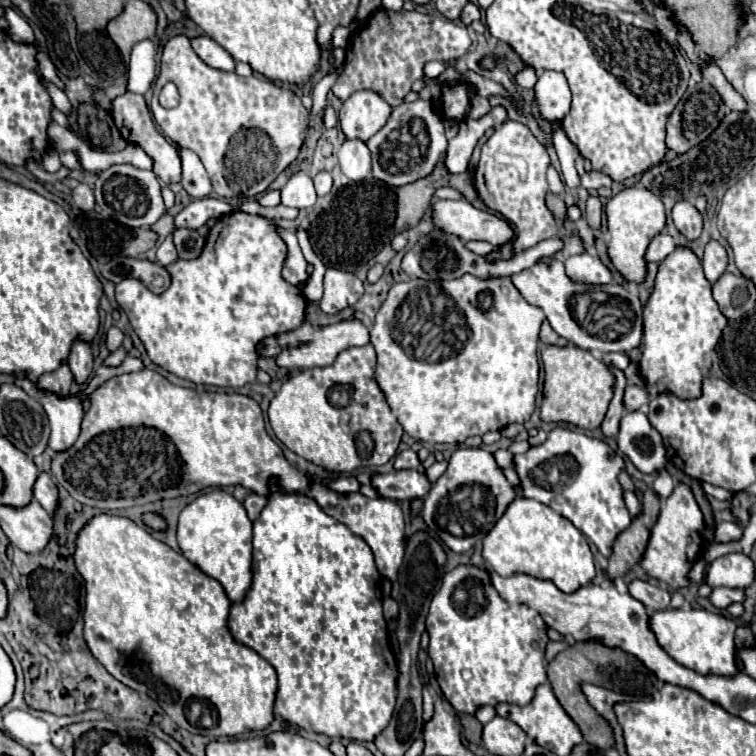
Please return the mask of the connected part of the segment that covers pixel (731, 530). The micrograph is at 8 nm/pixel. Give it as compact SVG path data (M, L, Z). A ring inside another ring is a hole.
M720 522L716 526L716 542L734 542L742 538L742 526L736 522Z

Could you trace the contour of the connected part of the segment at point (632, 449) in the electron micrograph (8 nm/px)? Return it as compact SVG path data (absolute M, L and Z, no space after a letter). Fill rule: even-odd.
M626 412L620 420L620 432L616 436L618 448L642 474L654 474L666 464L666 450L662 436L648 422L642 412Z

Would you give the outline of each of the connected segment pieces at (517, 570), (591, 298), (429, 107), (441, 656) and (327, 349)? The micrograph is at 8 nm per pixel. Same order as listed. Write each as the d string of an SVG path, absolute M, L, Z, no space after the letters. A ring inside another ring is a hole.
M520 496L506 508L502 518L486 534L482 556L500 576L528 574L554 582L562 592L574 592L576 588L590 584L596 574L586 536L550 506Z
M560 260L538 262L532 268L514 274L512 282L530 304L544 310L550 326L578 348L600 352L630 352L642 342L642 304L634 290L626 290L620 284L574 284L566 276L564 264Z
M422 98L416 102L404 102L392 110L386 126L368 140L368 148L372 152L372 172L378 180L390 186L410 184L412 180L418 180L414 174L428 176L428 172L432 172L440 156L446 152L446 144L444 120L436 106Z
M460 564L444 576L442 588L430 602L430 614L426 618L426 630L430 634L428 656L434 662L436 680L442 688L444 698L454 706L456 712L476 714L478 708L500 702L524 706L534 698L534 690L546 682L544 652L548 644L544 618L524 602L506 604L492 586L490 574L484 568Z
M356 318L346 320L344 324L332 324L332 326L322 326L322 328L316 328L308 320L304 320L298 328L294 328L294 332L278 334L277 340L283 347L282 352L276 358L278 366L302 368L304 370L304 368L316 368L316 366L330 366L342 350L368 344L370 342L370 332Z

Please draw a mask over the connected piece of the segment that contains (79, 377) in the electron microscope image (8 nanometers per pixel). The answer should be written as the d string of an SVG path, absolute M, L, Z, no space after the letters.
M74 342L72 346L72 352L68 356L68 366L70 366L70 372L74 374L74 382L76 384L86 384L88 378L92 376L92 348L90 344L86 342Z

